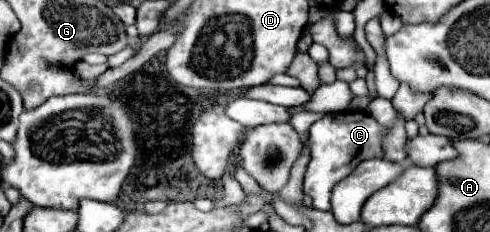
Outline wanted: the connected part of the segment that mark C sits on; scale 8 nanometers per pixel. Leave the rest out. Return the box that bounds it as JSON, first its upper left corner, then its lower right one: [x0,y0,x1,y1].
[303,113,387,211]

